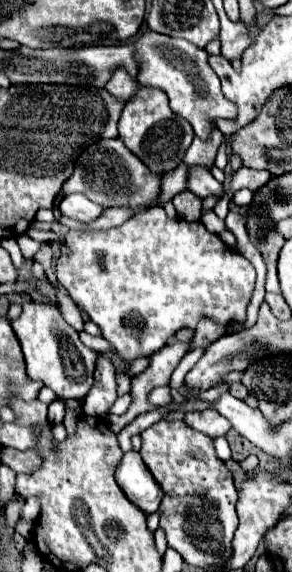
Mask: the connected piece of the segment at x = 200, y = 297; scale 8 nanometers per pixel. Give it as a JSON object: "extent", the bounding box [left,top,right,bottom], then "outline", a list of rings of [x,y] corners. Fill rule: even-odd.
{"extent":[56,206,254,362],"outline":[[[154,206],[118,228],[70,230],[64,242],[70,248],[70,256],[62,256],[56,262],[58,282],[68,290],[70,298],[88,312],[90,320],[102,330],[102,336],[126,362],[158,352],[176,330],[196,328],[202,316],[224,326],[246,320],[244,304],[248,306],[254,292],[254,266],[234,248],[228,248],[218,234],[208,232],[202,222],[188,222],[184,218],[172,220],[160,206]]]}

